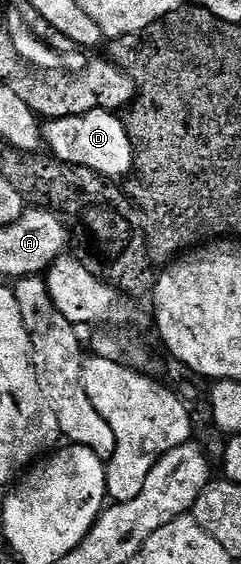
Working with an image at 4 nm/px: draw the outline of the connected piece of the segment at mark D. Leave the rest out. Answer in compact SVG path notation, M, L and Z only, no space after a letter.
M98 109L81 117L50 119L42 127L42 139L46 147L51 148L52 157L56 161L66 162L67 165L80 164L83 168L94 170L105 180L121 180L134 173L135 163L133 140L129 136L126 123L117 118L116 113Z

